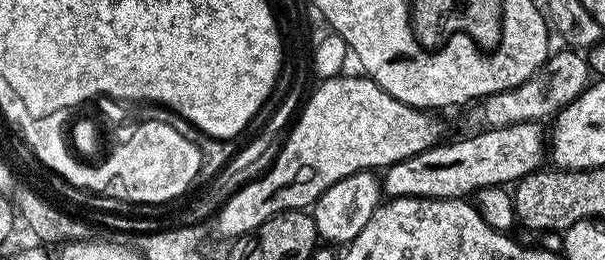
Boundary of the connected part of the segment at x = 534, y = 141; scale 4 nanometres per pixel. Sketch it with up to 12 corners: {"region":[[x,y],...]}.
{"region":[[540,122],[442,141],[384,170],[390,198],[460,199],[547,159]]}

